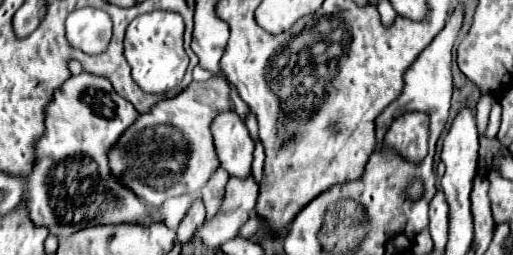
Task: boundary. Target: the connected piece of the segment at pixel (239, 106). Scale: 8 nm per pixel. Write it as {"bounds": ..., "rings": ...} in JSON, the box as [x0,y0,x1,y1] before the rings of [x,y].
{"bounds":[227,80,249,122],"rings":[[[227,80],[227,82],[229,83],[229,86],[231,87],[231,101],[232,101],[232,103],[234,105],[233,106],[234,110],[239,115],[239,117],[241,118],[241,120],[243,122],[245,122],[246,117],[247,117],[247,113],[249,111],[249,107],[239,97],[239,95],[237,93],[237,90],[235,89],[235,86],[229,80]]]}

